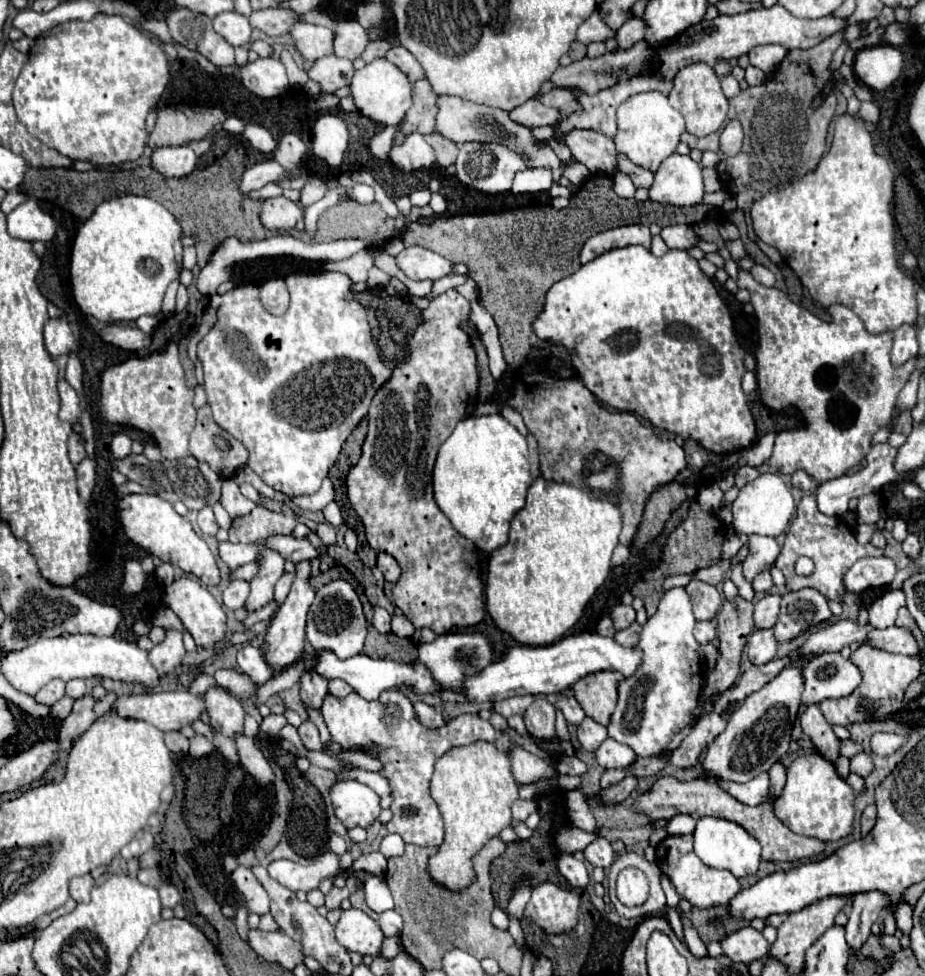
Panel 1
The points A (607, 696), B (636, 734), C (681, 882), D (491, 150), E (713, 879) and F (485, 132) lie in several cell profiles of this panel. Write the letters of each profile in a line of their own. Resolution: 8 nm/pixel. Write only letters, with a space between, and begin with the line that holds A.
A
B
C E
D
F

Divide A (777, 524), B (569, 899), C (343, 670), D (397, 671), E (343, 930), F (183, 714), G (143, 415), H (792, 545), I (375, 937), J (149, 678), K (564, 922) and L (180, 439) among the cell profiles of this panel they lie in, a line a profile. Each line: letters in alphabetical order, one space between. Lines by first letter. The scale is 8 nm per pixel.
A
B K
C D
E I
F
G L
H
J

